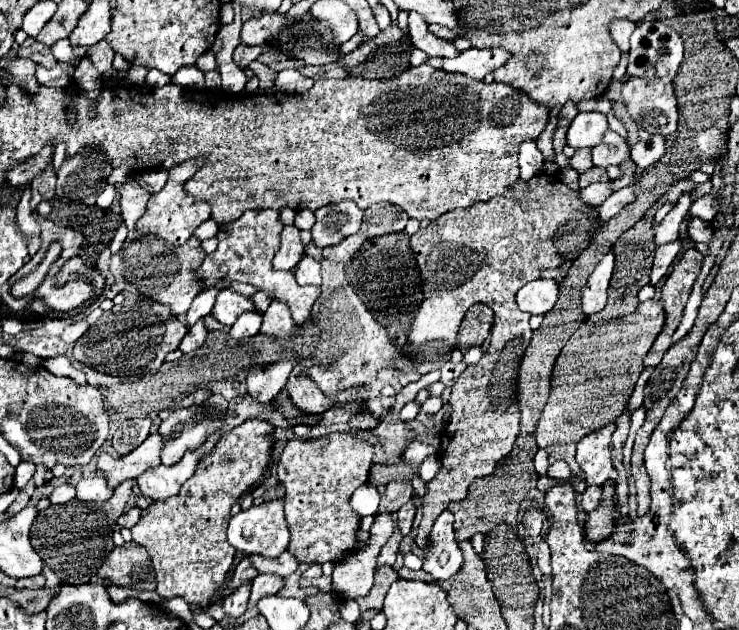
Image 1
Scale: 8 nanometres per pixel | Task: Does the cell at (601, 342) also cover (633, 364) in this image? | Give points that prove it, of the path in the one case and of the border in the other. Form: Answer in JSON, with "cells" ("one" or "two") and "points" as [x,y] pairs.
{"cells":"one","points":[[619,351]]}

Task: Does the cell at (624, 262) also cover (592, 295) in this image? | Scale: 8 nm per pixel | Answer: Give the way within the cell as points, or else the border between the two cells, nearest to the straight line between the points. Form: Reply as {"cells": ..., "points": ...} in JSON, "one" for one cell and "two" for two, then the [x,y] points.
{"cells":"two","points":[[588,317],[601,312],[607,303],[607,292],[615,263],[615,255],[612,252]]}

